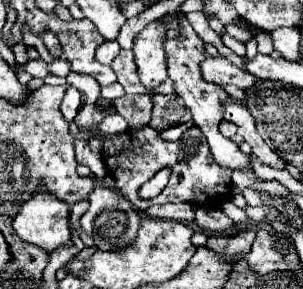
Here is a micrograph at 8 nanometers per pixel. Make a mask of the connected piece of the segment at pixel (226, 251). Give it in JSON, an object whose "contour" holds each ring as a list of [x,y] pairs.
{"contour":[[[250,226],[246,232],[240,232],[236,236],[216,236],[216,234],[212,234],[208,238],[206,248],[218,252],[224,262],[234,264],[234,262],[238,262],[238,260],[242,260],[250,254],[254,238],[256,238],[256,232],[254,232],[254,226]]]}

